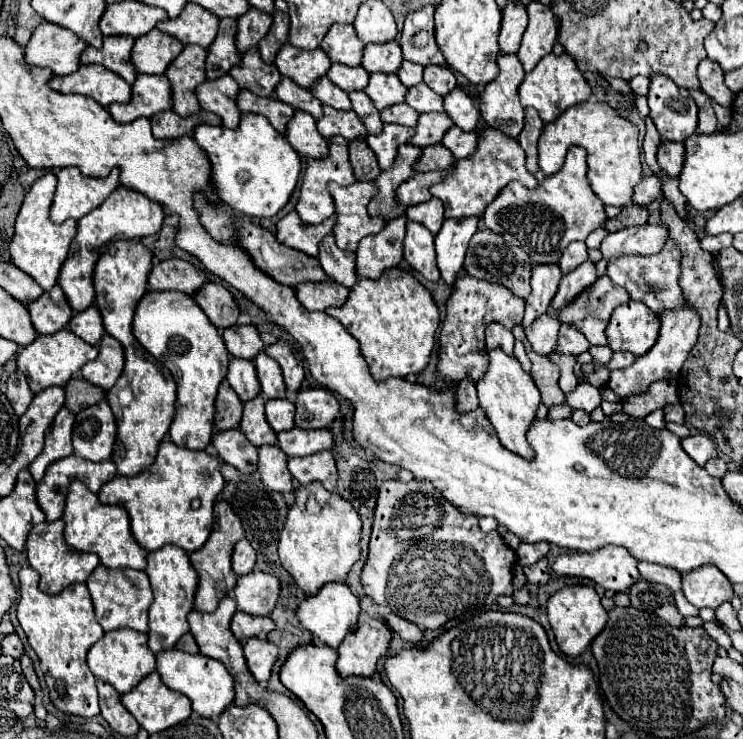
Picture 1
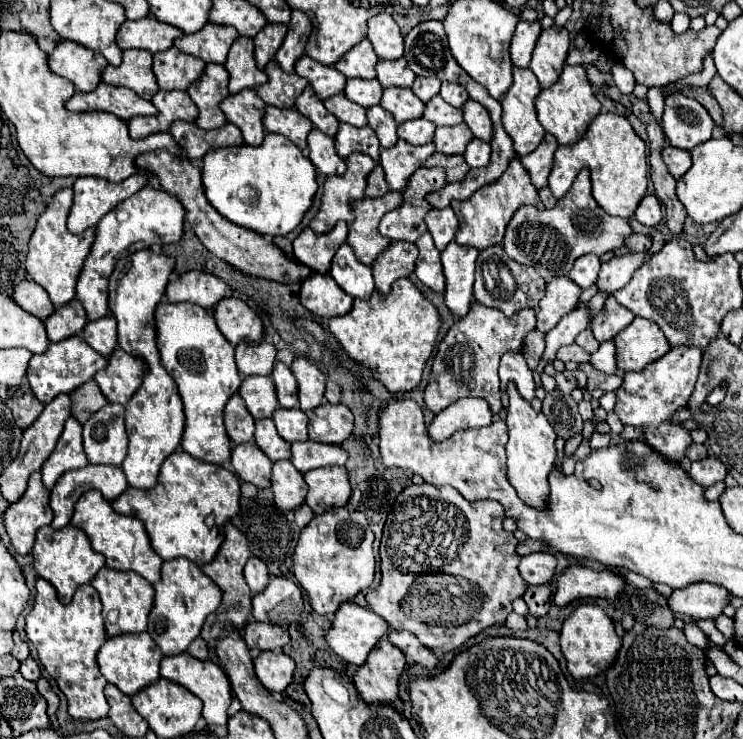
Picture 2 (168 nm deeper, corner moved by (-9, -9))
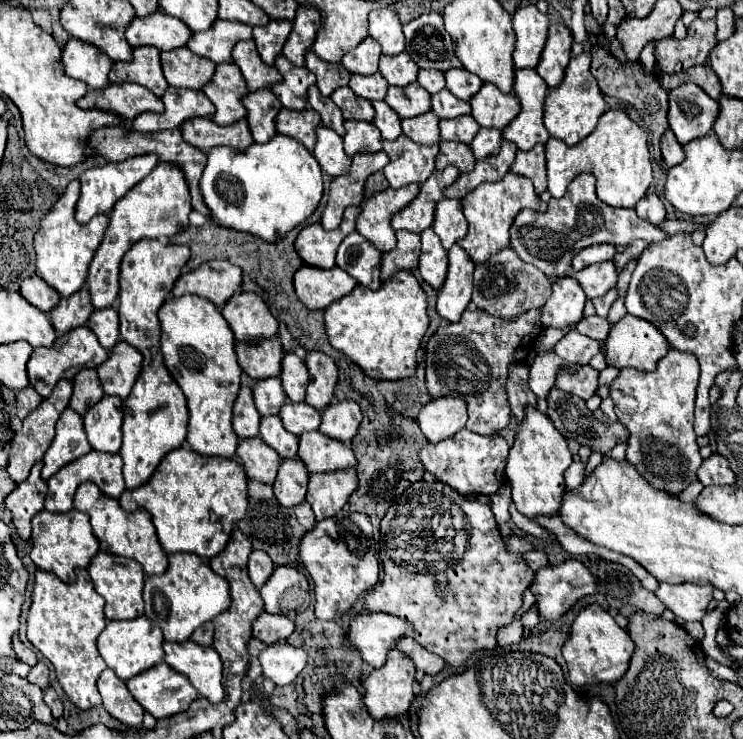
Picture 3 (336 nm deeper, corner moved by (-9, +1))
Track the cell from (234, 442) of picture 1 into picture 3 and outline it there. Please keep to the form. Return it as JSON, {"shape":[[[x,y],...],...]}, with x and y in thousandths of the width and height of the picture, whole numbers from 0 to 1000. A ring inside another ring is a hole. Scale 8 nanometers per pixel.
{"shape":[[[350,591],[326,594],[320,599],[318,616],[323,618],[326,632],[336,648],[347,648],[361,656],[369,654],[369,645],[377,629],[377,618]]]}

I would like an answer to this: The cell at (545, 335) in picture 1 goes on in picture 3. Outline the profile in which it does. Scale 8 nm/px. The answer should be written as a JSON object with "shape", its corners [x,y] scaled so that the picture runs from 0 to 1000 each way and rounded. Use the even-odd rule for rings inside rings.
{"shape":[[[770,445],[748,464],[746,472],[767,494],[791,494],[791,488],[805,478],[808,461],[781,453],[775,445]]]}

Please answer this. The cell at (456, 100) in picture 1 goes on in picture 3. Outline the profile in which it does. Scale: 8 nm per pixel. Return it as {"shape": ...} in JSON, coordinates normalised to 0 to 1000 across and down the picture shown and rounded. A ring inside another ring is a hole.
{"shape":[[[651,112],[649,120],[633,134],[633,142],[635,158],[643,169],[659,175],[678,175],[700,150],[697,134],[689,126],[673,126],[662,112]]]}

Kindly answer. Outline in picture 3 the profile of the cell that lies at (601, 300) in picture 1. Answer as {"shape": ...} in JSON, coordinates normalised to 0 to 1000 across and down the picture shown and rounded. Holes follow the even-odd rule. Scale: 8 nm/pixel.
{"shape":[[[821,391],[821,396],[816,396],[813,402],[805,402],[805,405],[799,405],[797,410],[799,410],[799,415],[802,415],[802,426],[808,426],[808,429],[816,429],[816,426],[818,426],[818,418],[821,418],[821,413],[824,413],[829,405],[832,405],[832,391]]]}

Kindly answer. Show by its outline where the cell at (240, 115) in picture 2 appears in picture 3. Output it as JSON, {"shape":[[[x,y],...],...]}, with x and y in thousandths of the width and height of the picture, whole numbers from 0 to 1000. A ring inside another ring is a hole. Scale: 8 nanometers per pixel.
{"shape":[[[353,118],[342,126],[328,129],[326,142],[334,150],[331,161],[345,194],[358,194],[366,183],[371,183],[369,161],[377,153],[380,139],[371,134],[371,129],[361,118]]]}

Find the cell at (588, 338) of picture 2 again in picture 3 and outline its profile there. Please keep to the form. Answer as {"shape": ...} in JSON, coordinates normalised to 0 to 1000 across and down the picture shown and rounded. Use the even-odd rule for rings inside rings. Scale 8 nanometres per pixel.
{"shape":[[[797,426],[797,429],[786,429],[778,440],[775,440],[775,448],[783,451],[783,453],[791,453],[797,459],[805,459],[808,464],[816,461],[818,456],[818,448],[821,448],[821,440],[813,429],[805,429],[805,426]]]}

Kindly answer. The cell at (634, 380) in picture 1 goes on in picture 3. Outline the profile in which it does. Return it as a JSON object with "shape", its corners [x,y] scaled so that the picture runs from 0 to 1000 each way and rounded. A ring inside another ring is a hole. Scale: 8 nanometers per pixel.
{"shape":[[[902,472],[875,505],[837,499],[821,526],[826,556],[848,583],[843,621],[856,629],[880,662],[894,662],[904,670],[918,667],[937,651],[937,635],[945,627],[931,575],[939,510],[942,497],[934,478]]]}

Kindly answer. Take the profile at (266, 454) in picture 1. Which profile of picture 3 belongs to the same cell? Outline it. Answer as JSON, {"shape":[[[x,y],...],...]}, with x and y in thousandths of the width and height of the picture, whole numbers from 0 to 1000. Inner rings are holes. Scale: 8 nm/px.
{"shape":[[[380,621],[369,651],[369,670],[382,686],[398,686],[409,678],[415,662],[415,635],[396,621]]]}

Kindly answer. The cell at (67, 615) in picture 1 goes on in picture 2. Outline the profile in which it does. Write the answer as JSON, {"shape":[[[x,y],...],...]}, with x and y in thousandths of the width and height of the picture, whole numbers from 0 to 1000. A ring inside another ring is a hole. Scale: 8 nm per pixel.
{"shape":[[[62,783],[48,786],[48,811],[35,835],[35,859],[51,881],[51,892],[67,916],[75,919],[81,935],[92,946],[92,965],[100,973],[124,976],[145,968],[145,949],[137,938],[143,919],[132,905],[129,884],[143,867],[137,838],[137,816],[124,792],[108,792],[94,816],[81,816],[75,797]]]}

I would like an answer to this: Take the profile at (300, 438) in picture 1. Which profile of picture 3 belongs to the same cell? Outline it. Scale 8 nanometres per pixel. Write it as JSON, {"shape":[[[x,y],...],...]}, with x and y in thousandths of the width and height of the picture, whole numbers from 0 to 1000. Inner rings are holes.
{"shape":[[[417,583],[404,589],[401,618],[409,624],[417,640],[450,637],[479,629],[479,618],[471,605],[433,589],[431,583]]]}

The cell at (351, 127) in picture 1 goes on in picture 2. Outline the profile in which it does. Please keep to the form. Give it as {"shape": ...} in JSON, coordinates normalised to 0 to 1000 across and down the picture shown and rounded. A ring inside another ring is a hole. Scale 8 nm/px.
{"shape":[[[458,166],[458,177],[452,183],[452,204],[460,215],[466,215],[474,207],[490,207],[498,210],[501,215],[509,215],[509,204],[511,204],[511,194],[509,185],[503,180],[501,172],[474,172],[474,169],[463,169]]]}

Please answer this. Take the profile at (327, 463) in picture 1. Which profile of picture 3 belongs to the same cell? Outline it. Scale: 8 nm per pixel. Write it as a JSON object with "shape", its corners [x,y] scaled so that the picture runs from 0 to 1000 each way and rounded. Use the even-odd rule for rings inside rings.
{"shape":[[[452,635],[450,640],[417,640],[417,656],[412,678],[417,681],[425,702],[447,700],[458,691],[468,673],[479,662],[479,637],[476,635]]]}

